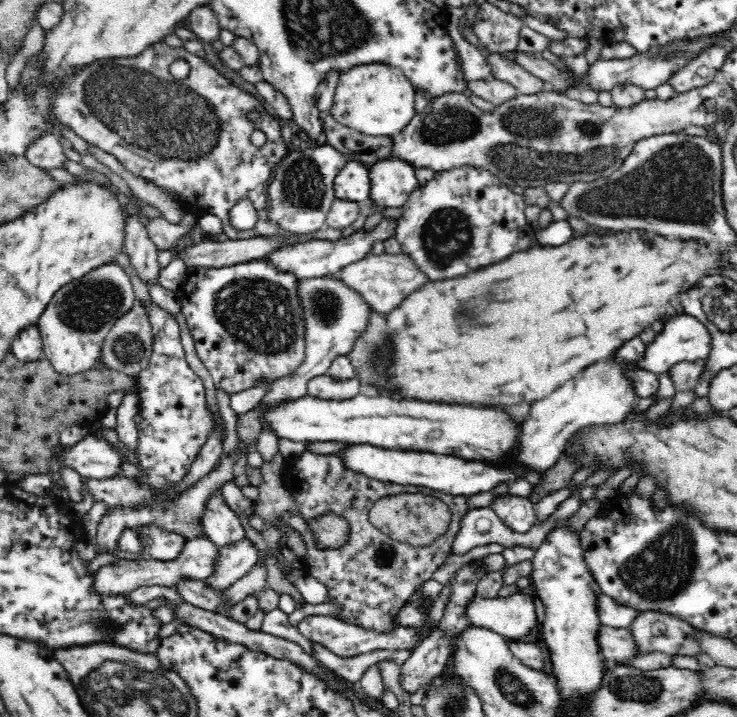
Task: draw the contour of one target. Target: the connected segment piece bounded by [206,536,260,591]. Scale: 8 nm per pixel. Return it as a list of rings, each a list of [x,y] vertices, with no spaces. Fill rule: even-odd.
[[[244,536],[239,541],[224,545],[218,550],[216,574],[210,580],[206,580],[206,583],[225,591],[238,579],[246,576],[258,560],[260,548]]]

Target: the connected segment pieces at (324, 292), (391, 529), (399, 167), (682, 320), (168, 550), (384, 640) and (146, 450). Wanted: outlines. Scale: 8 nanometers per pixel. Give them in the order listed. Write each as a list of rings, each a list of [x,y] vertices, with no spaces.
[[[339,275],[334,278],[310,277],[297,280],[297,295],[303,310],[305,330],[305,355],[298,368],[272,384],[270,392],[261,402],[264,406],[282,403],[285,399],[298,398],[307,394],[307,382],[312,377],[328,375],[330,364],[338,356],[352,352],[360,334],[368,329],[372,312],[375,312],[368,299],[360,291],[348,286]]]
[[[404,493],[380,499],[371,508],[369,521],[380,532],[387,534],[398,542],[409,544],[414,548],[426,548],[448,532],[452,520],[452,511],[440,498],[424,493]]]
[[[390,157],[370,166],[371,199],[384,208],[397,208],[420,184],[415,166],[403,158]]]
[[[684,312],[670,317],[664,322],[664,329],[655,334],[654,340],[645,346],[641,357],[628,362],[635,366],[635,370],[648,370],[652,374],[664,374],[673,364],[680,361],[693,361],[697,358],[708,357],[711,349],[711,338],[708,330],[694,316]]]
[[[154,523],[136,525],[132,530],[137,534],[145,554],[156,560],[174,560],[186,546],[187,538],[183,534],[169,531]]]
[[[331,615],[306,616],[299,622],[297,628],[317,648],[328,648],[334,654],[342,657],[370,654],[370,652],[376,652],[376,650],[406,650],[406,652],[412,652],[412,650],[420,645],[420,642],[424,642],[426,638],[430,638],[433,633],[438,632],[438,626],[434,626],[434,624],[426,626],[425,622],[420,623],[418,626],[396,625],[388,630],[369,629],[362,625],[347,623],[337,618],[337,616]]]
[[[146,300],[141,305],[151,323],[153,349],[150,366],[135,378],[135,391],[144,420],[138,426],[140,444],[133,456],[136,466],[146,471],[146,478],[136,479],[163,489],[182,478],[191,468],[213,422],[205,401],[202,380],[187,361],[177,318],[155,300]]]

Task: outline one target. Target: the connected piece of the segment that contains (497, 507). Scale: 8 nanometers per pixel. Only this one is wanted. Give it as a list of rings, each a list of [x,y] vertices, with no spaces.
[[[508,494],[508,496],[494,500],[494,504],[490,507],[514,532],[528,532],[528,530],[532,530],[534,524],[537,524],[537,509],[535,503],[528,497]]]

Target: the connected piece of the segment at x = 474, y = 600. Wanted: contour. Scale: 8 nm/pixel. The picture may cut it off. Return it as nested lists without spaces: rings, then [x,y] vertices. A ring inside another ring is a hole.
[[[520,591],[510,596],[498,596],[494,598],[482,598],[474,595],[465,604],[465,615],[470,625],[484,627],[501,634],[508,642],[518,642],[532,634],[532,630],[538,626],[538,606],[536,594],[533,591]]]

